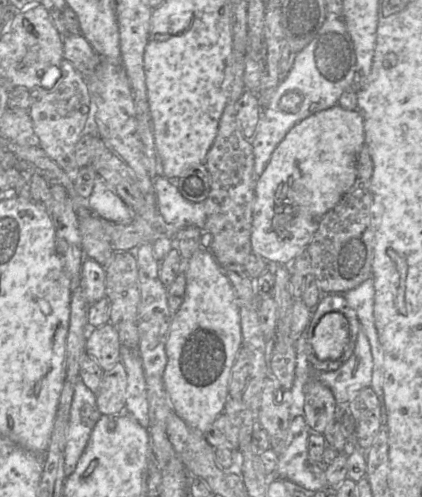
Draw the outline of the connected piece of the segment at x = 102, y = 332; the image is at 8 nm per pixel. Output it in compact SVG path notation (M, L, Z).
M110 323L91 328L85 347L86 354L93 358L104 371L120 361L121 343L117 331Z

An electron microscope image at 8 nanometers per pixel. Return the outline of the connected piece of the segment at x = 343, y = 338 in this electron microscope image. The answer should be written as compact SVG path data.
M329 312L322 316L314 329L309 329L306 341L306 355L314 372L331 372L340 368L346 361L342 362L342 355L349 343L349 323L347 318L340 312Z

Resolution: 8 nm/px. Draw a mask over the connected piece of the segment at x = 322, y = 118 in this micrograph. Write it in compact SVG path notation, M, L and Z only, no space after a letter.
M336 104L295 124L273 151L255 183L255 202L251 228L252 252L269 265L289 265L305 251L323 216L352 187L357 174L357 158L365 145L364 118L358 110L347 110Z

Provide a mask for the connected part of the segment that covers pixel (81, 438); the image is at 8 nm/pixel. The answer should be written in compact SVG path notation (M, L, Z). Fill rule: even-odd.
M79 379L75 384L68 421L64 459L65 478L74 472L101 416L96 403L96 394Z

